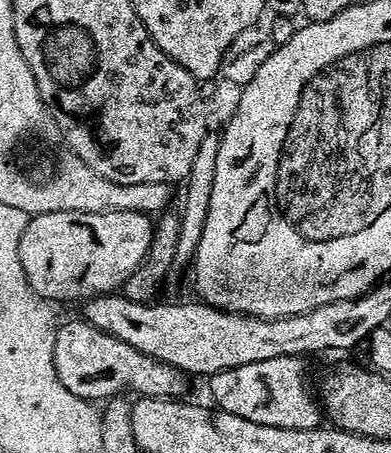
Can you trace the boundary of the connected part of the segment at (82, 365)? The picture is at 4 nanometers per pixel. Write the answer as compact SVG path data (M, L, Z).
M76 319L67 321L58 326L55 331L55 346L53 347L53 363L57 367L57 379L73 395L92 403L103 403L108 399L122 394L123 388L132 389L139 397L166 397L168 399L179 399L184 396L187 389L188 378L183 370L176 369L175 366L159 361L155 357L145 355L137 347L93 327L87 321Z

